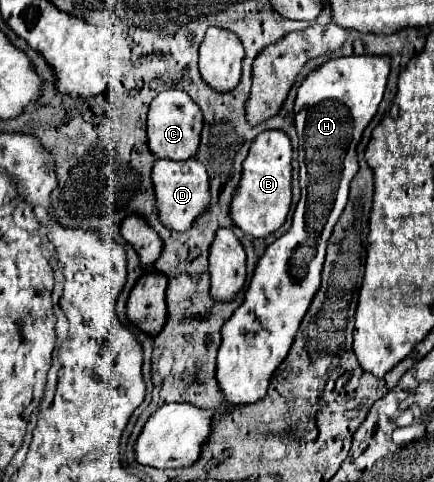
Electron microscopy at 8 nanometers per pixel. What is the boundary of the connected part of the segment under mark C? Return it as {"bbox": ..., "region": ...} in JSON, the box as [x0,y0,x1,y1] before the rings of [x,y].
{"bbox":[147,90,203,160],"region":[[[165,90],[153,98],[147,116],[147,134],[149,134],[149,148],[155,154],[155,158],[169,158],[169,160],[193,158],[199,148],[201,130],[203,130],[201,108],[187,92]]]}

